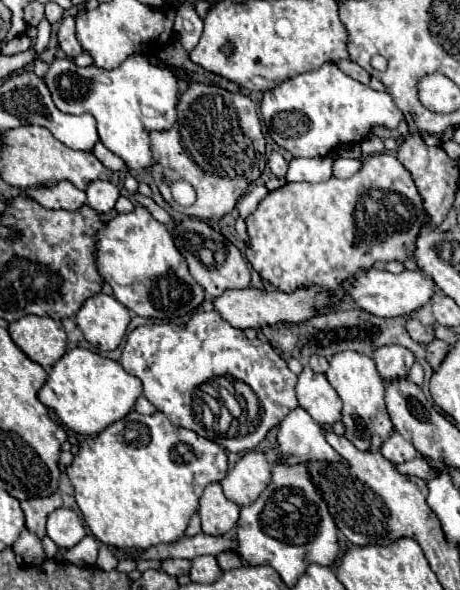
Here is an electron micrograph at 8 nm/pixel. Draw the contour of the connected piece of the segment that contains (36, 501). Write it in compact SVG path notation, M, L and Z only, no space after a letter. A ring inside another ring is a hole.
M53 494L49 498L29 498L29 500L21 502L21 510L25 514L25 528L43 540L47 516L55 508L61 508L61 506L63 506L63 500L59 494Z

